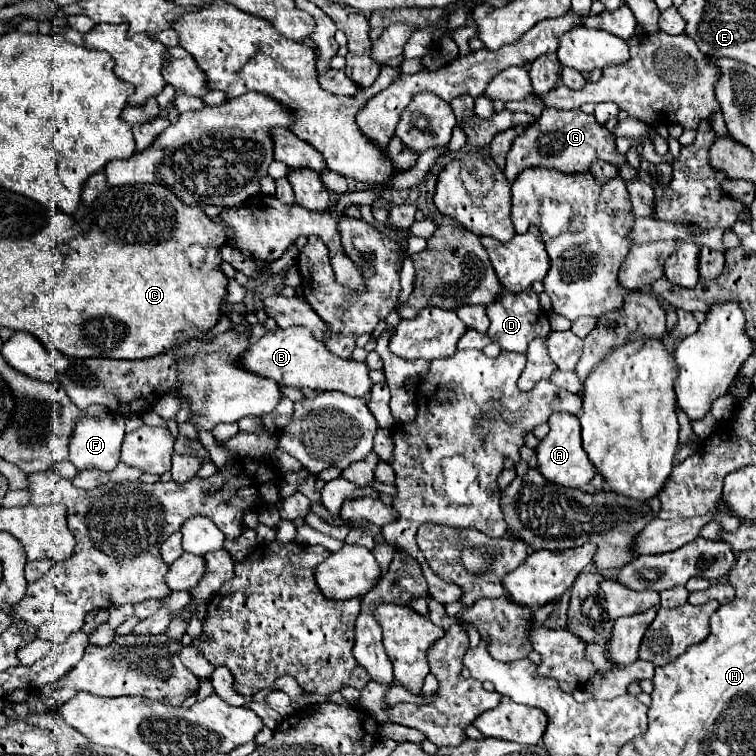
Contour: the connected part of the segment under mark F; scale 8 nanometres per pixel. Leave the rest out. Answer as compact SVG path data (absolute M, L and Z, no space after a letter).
M107 414L103 418L81 418L75 426L75 434L69 444L69 460L79 470L95 468L101 472L111 472L119 462L123 436L125 436L125 418L117 414Z

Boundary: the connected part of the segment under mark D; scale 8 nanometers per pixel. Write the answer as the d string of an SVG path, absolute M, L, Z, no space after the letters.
M503 290L501 298L493 304L487 306L487 316L491 320L489 324L489 338L493 342L497 342L501 346L501 350L507 352L527 352L527 346L533 338L539 336L547 336L549 334L549 320L545 316L545 312L539 308L539 296L533 292L521 292L521 294L513 294Z

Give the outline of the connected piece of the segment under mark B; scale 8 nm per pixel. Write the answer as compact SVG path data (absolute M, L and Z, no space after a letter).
M291 326L291 328L277 328L273 332L267 332L259 342L251 344L243 358L241 364L265 378L273 378L279 384L285 386L295 386L295 388L311 388L311 390L339 390L347 396L357 396L365 398L371 388L373 380L369 378L369 366L365 362L357 362L353 358L339 358L333 352L325 348L323 342L315 340L309 330L301 326Z

